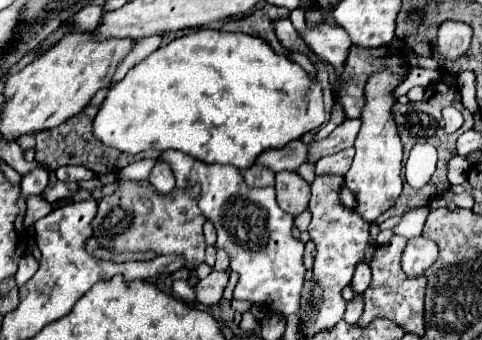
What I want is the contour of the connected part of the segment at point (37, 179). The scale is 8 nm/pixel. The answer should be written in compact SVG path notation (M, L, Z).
M34 169L22 177L20 191L24 195L40 195L46 185L48 185L48 171L46 169Z

